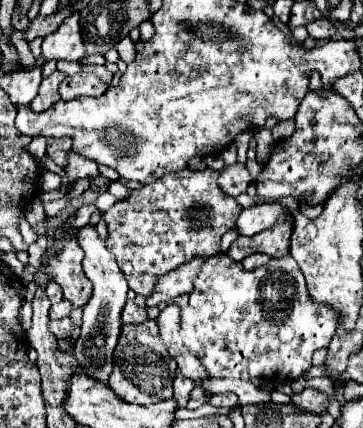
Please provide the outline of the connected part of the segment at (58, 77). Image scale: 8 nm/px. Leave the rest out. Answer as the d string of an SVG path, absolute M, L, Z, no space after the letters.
M55 71L53 75L49 75L47 79L43 79L43 81L41 81L39 93L37 93L37 97L31 101L31 109L33 109L35 113L43 113L45 109L53 107L53 105L55 105L55 101L59 101L59 99L61 99L57 89L59 89L59 83L61 83L65 77L67 77L65 73Z

